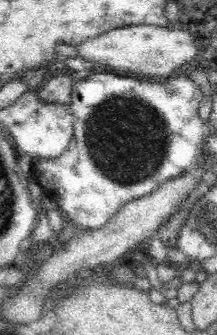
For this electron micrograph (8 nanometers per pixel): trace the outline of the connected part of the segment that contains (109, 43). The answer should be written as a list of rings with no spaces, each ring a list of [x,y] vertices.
[[[132,25],[113,28],[97,37],[83,40],[76,46],[78,57],[88,62],[116,68],[120,72],[144,74],[145,78],[164,79],[172,77],[184,64],[197,64],[199,50],[190,31],[173,29],[170,26]]]

